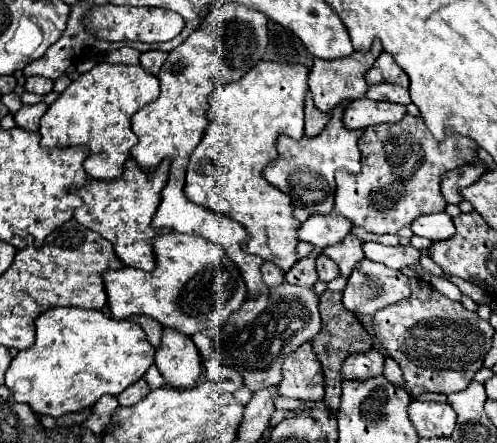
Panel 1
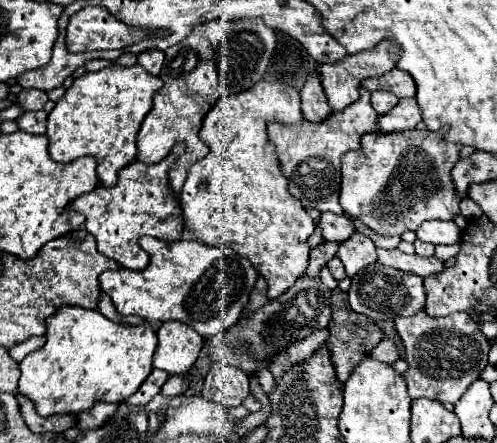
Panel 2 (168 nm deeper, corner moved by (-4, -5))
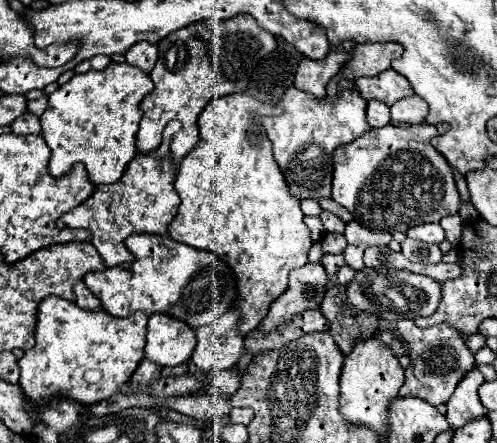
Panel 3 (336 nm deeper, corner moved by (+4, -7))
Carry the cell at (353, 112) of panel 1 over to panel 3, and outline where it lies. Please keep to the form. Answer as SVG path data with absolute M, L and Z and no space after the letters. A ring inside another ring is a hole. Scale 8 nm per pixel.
M420 96L402 98L392 108L392 120L400 124L422 124L428 114L428 104Z

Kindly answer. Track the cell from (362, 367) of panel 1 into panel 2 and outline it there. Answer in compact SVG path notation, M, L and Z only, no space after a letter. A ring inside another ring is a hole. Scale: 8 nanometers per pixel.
M382 340L380 346L376 346L376 350L372 350L370 358L384 362L384 364L394 364L400 358L400 354L398 354L398 348L392 340Z

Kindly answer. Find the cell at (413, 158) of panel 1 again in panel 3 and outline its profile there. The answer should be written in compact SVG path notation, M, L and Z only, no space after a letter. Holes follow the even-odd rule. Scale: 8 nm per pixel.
M388 124L370 128L354 142L338 146L333 153L332 198L372 232L406 232L412 226L440 222L444 216L456 214L460 198L452 170L430 144L430 138L442 132L444 124Z

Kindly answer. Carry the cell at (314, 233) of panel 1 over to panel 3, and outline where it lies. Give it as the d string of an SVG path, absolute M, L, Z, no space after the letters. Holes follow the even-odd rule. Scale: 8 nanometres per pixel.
M322 210L320 220L322 220L322 224L324 224L326 232L344 232L344 226L346 226L346 224L344 224L344 222L342 222L338 216L334 216L332 212Z

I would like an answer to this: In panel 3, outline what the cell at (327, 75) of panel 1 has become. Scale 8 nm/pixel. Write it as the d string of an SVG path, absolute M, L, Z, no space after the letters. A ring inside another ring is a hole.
M384 42L384 44L356 44L350 54L350 60L342 66L342 70L330 80L328 96L336 94L336 84L340 78L360 78L360 76L376 76L390 68L390 62L400 58L404 48L398 42Z

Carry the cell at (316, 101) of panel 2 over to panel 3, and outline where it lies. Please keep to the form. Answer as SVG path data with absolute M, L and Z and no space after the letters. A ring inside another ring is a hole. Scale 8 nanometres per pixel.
M346 40L340 48L332 46L326 58L322 60L312 60L312 58L302 58L296 68L296 88L304 92L312 92L318 98L326 96L326 84L330 82L332 76L338 74L342 64L348 60L348 52L356 46L354 40Z

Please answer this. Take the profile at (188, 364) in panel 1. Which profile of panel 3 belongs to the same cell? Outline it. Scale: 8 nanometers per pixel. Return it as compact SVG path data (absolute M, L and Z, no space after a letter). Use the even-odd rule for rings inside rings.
M152 314L146 332L146 358L162 366L178 366L190 360L196 346L194 330L168 314Z

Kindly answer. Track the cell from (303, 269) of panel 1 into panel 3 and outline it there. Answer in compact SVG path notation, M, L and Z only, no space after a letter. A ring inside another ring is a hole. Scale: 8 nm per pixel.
M330 232L330 234L326 234L324 240L322 240L322 248L324 248L326 254L340 254L340 252L344 252L346 246L348 246L348 244L346 244L344 234Z

